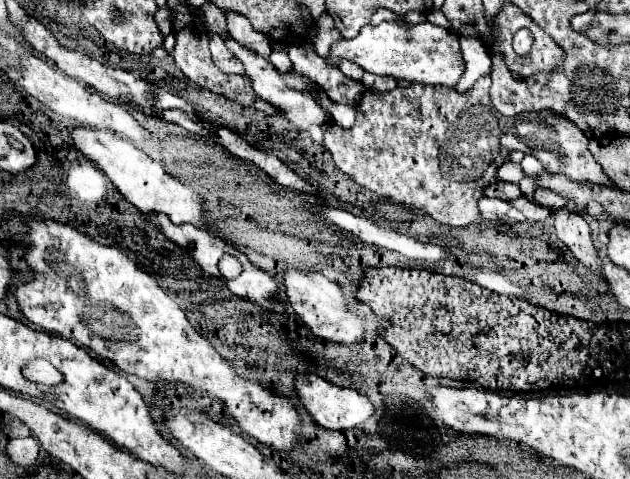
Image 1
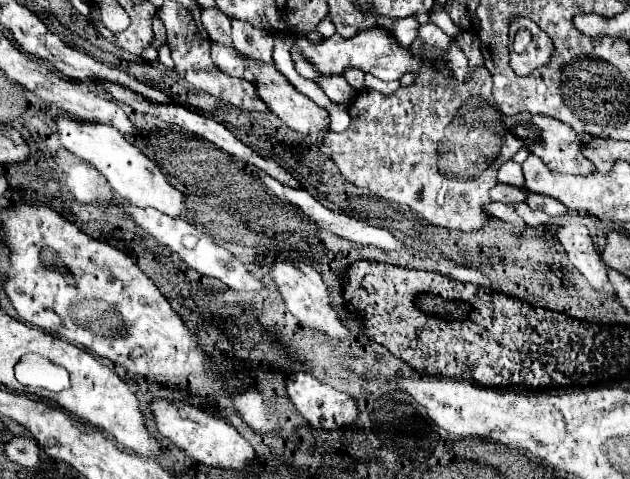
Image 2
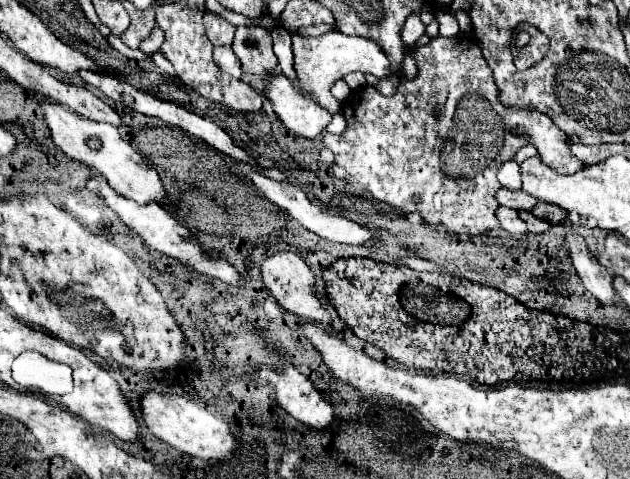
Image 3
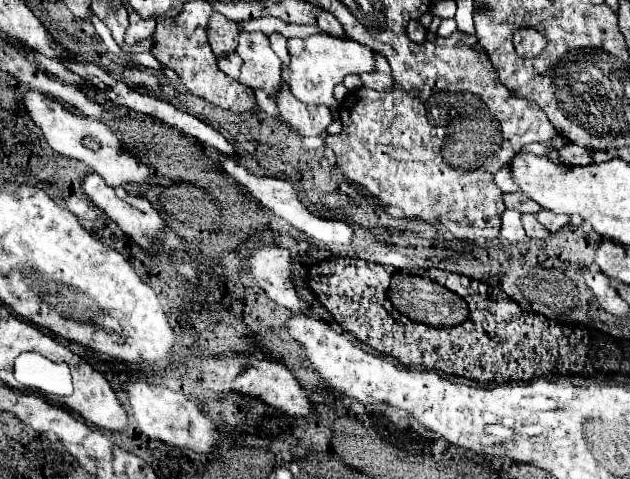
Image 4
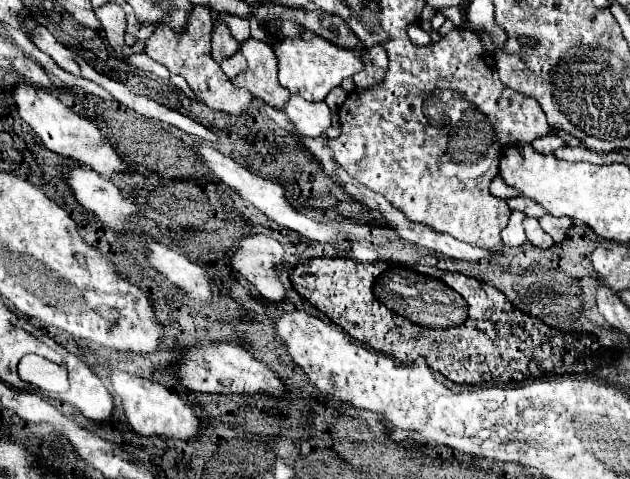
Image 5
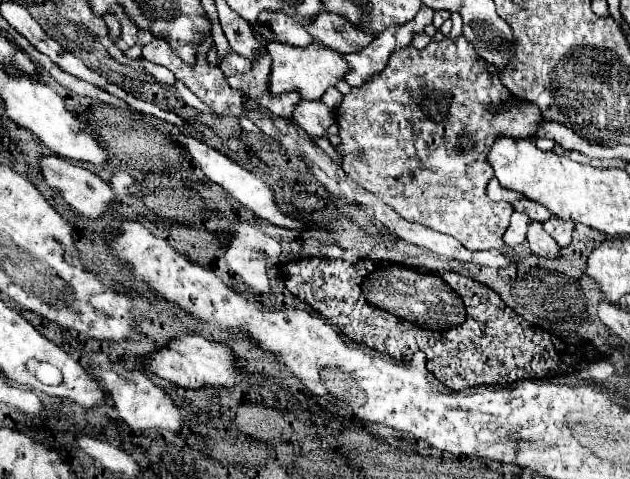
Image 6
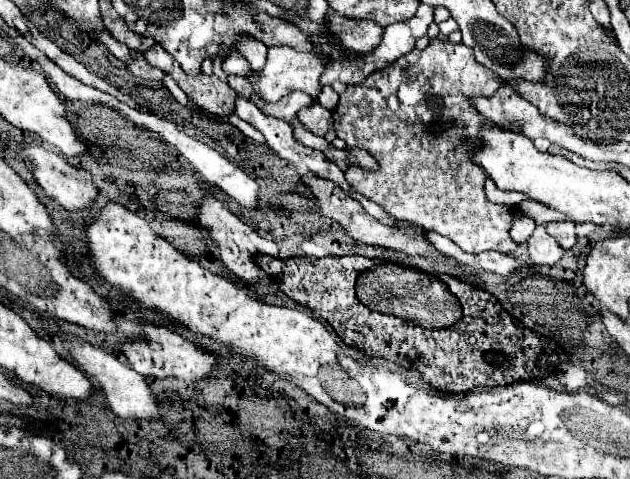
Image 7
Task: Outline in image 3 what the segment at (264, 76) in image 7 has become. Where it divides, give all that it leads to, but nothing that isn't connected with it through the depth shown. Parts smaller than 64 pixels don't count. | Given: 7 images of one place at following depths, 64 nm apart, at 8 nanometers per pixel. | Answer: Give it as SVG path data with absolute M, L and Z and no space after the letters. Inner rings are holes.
M330 30L318 38L302 38L298 34L292 34L292 52L294 52L294 72L300 82L300 88L296 90L302 96L320 104L322 108L326 108L330 114L340 112L340 104L336 104L336 98L330 92L330 86L336 80L358 70L364 74L374 74L376 78L386 78L388 74L396 74L386 54L374 40L360 36L346 36L340 34L338 30Z

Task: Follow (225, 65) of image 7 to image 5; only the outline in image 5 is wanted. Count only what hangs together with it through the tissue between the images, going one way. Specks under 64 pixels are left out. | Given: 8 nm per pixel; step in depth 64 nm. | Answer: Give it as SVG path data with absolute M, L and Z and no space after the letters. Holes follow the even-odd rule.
M236 52L234 56L230 56L230 58L226 58L226 60L222 60L222 64L220 64L220 68L228 74L228 78L234 78L234 76L238 76L240 72L244 72L246 70L246 60L244 60L244 54L242 52Z

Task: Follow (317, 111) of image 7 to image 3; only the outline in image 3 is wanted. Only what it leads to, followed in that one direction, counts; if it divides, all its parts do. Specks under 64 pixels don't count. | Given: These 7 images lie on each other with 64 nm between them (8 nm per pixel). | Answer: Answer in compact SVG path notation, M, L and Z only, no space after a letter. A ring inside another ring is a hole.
M274 76L266 88L266 96L284 126L298 136L316 138L332 120L332 114L326 108L300 96L286 76Z

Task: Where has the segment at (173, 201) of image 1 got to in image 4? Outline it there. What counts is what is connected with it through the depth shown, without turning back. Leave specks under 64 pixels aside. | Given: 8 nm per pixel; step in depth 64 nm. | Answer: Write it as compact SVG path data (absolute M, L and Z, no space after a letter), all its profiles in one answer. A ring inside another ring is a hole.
M24 90L22 94L22 104L26 114L32 118L32 122L42 130L48 146L68 158L76 158L90 166L96 174L100 174L110 186L126 186L126 184L136 184L136 186L146 186L150 170L146 164L138 162L132 154L122 150L120 140L116 138L114 132L108 130L106 124L92 120L88 116L76 114L62 106L58 100L48 98L40 94L38 90Z

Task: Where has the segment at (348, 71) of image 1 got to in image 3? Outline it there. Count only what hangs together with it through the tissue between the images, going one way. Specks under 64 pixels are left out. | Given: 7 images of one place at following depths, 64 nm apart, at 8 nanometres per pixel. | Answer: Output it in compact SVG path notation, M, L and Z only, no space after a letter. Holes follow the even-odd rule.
M352 72L352 74L344 76L344 82L346 82L352 90L360 90L360 88L366 86L366 78L364 78L362 72Z

